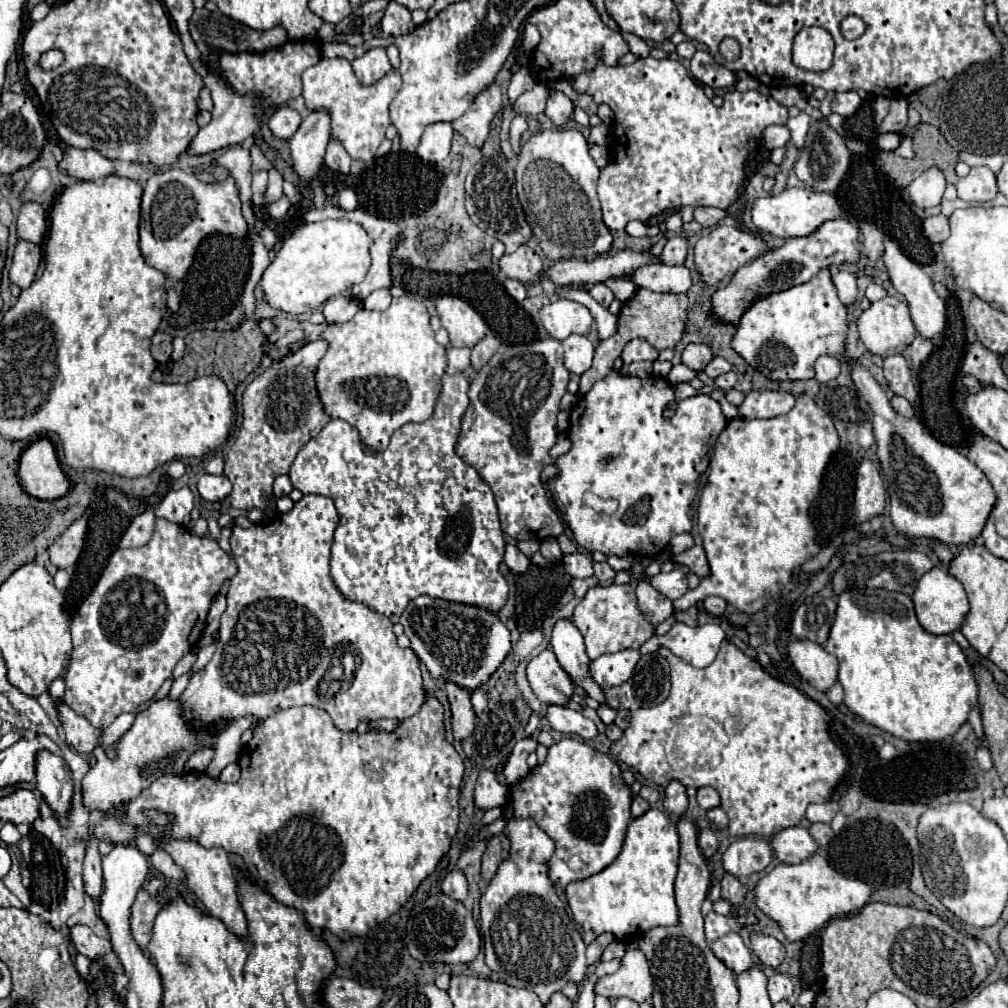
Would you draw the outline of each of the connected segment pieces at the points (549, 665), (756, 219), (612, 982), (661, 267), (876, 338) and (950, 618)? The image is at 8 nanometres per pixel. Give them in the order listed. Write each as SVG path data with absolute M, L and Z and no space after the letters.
M551 648L543 650L527 664L527 680L531 690L541 704L561 704L565 706L573 694L567 672L559 666L557 656Z
M801 186L785 188L777 196L763 196L753 202L753 224L759 228L759 232L769 232L771 236L779 238L795 238L795 236L807 236L813 232L813 228L819 228L825 220L831 220L833 216L841 216L841 206L837 204L837 198L833 194L821 194L813 192Z
M627 950L623 958L623 966L615 974L607 974L597 980L595 994L607 998L627 996L635 1002L651 1000L653 980L645 956L639 950Z
M645 264L627 276L637 288L647 288L653 292L687 292L691 286L691 274L685 266L665 266L665 264Z
M895 296L873 302L861 314L857 326L867 350L881 358L901 352L915 338L909 308Z
M931 568L921 576L917 590L913 594L913 602L919 624L931 634L953 634L961 628L963 618L969 612L969 602L963 584L957 578L953 578L945 568Z

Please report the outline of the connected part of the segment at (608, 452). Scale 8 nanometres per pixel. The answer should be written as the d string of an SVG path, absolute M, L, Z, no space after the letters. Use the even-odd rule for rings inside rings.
M613 370L603 380L599 380L571 412L569 438L573 448L557 458L555 464L559 466L561 474L549 482L549 490L579 546L587 548L589 552L601 550L607 556L643 554L657 558L675 534L691 530L691 502L697 494L697 480L709 466L707 452L713 438L719 436L725 428L725 416L717 400L707 394L697 394L679 400L675 404L675 414L665 418L663 410L675 400L673 386L661 376L649 376L641 380L637 376L619 374ZM587 490L599 494L601 498L615 498L619 502L617 510L613 514L603 514L585 502L579 502Z

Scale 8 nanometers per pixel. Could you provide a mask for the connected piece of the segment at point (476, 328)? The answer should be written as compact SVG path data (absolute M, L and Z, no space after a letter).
M441 296L435 300L441 326L449 332L449 346L473 348L479 340L489 334L483 318L461 298Z

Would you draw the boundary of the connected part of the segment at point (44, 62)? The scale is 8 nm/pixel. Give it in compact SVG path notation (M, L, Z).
M57 48L47 50L47 52L41 56L41 60L39 60L39 66L41 66L43 70L53 70L53 68L57 68L57 66L61 66L61 64L63 64L63 52L57 50Z

